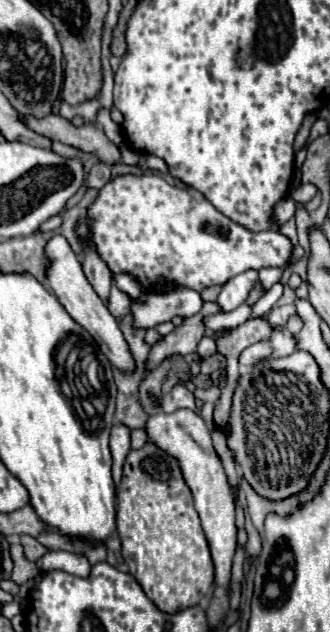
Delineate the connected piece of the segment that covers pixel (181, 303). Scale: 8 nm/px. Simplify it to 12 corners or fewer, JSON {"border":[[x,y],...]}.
{"border":[[180,288],[144,294],[132,304],[134,320],[154,328],[172,316],[192,316],[202,308],[200,292]]}

